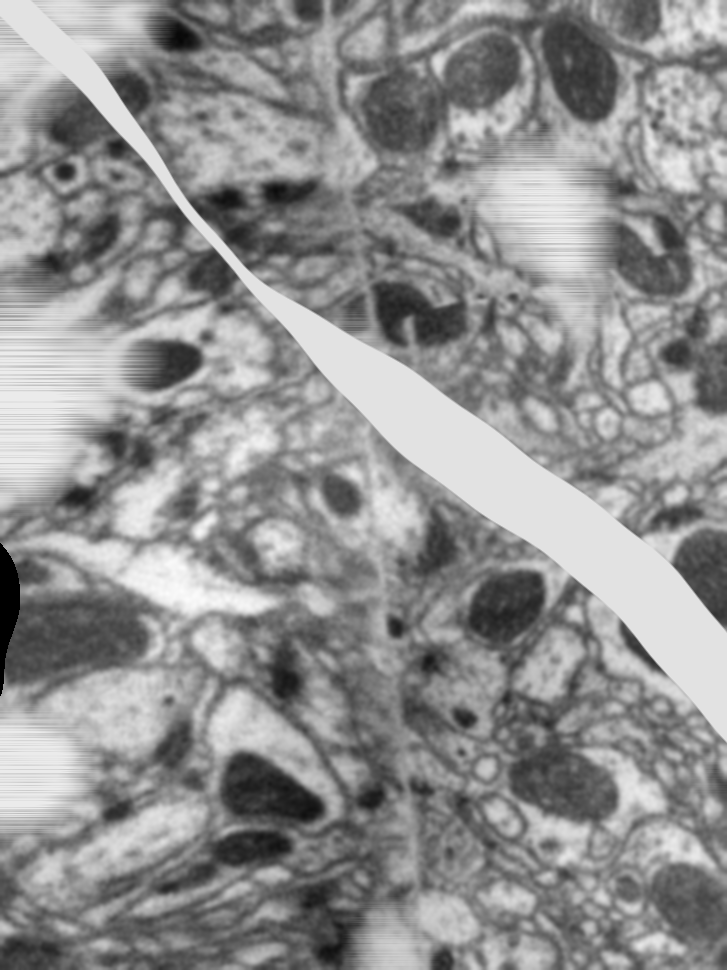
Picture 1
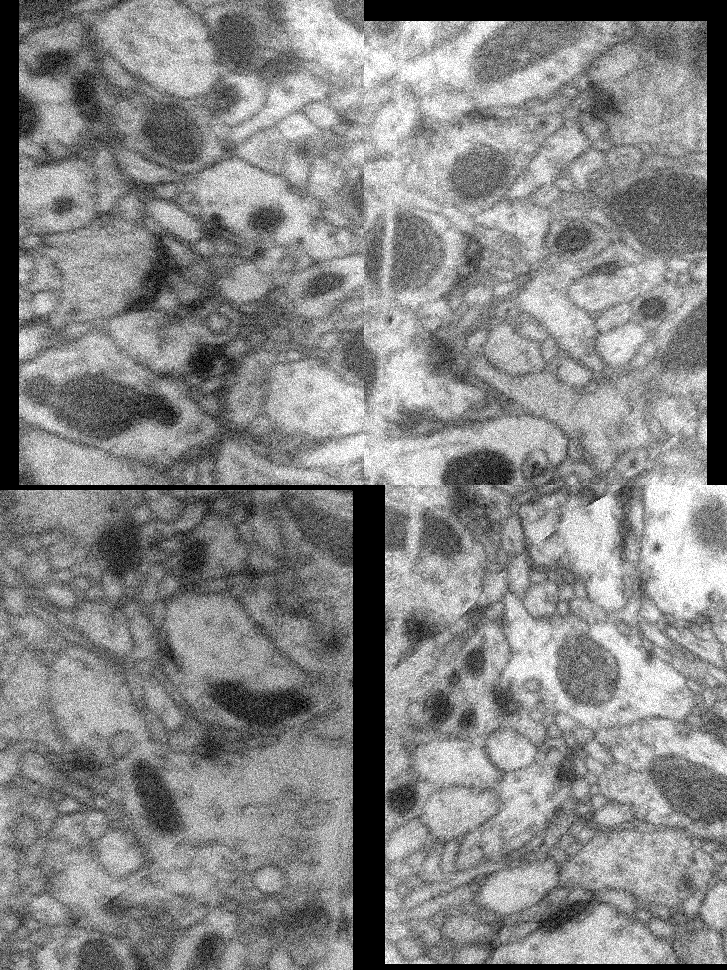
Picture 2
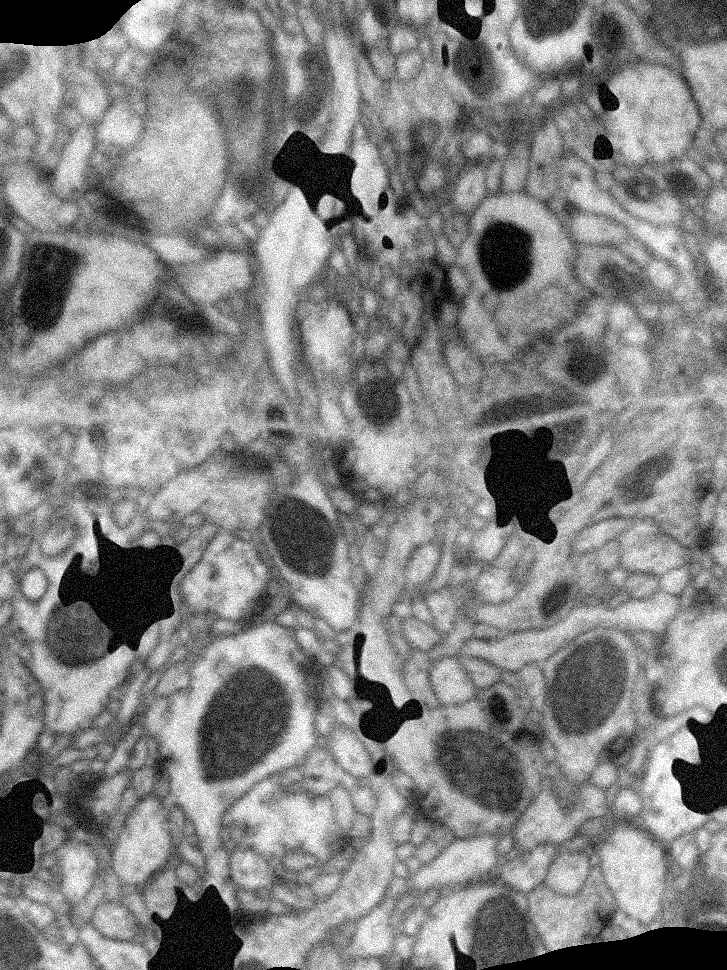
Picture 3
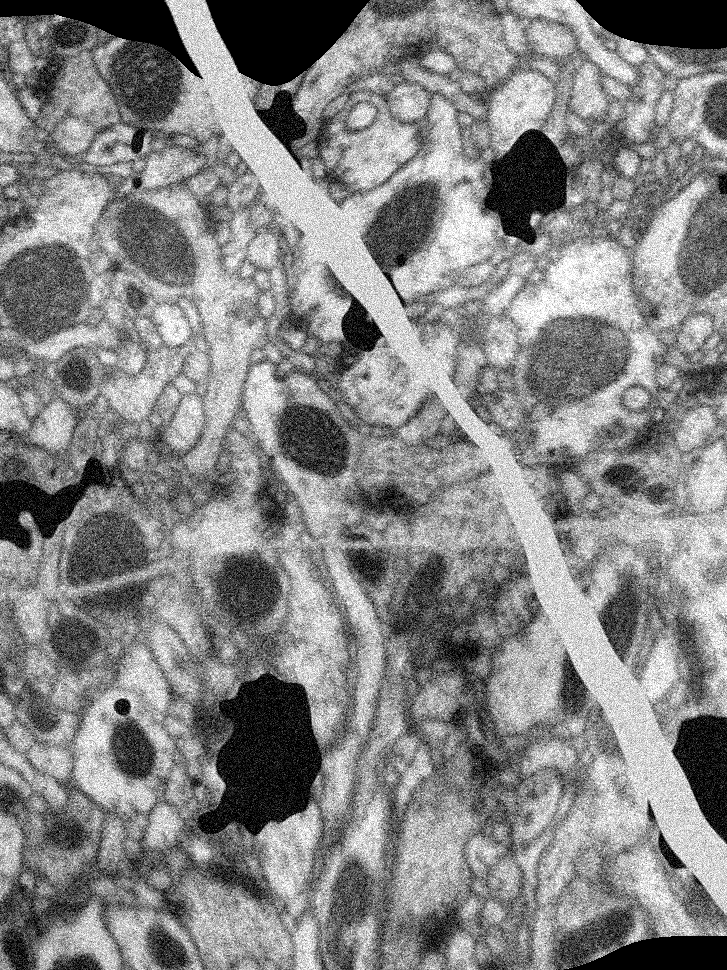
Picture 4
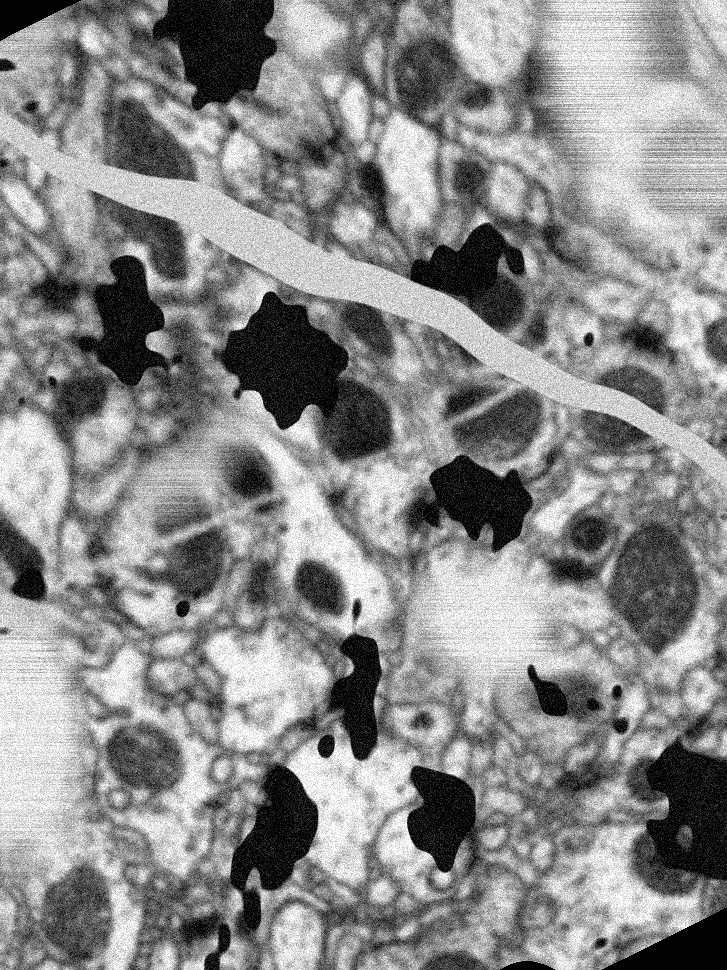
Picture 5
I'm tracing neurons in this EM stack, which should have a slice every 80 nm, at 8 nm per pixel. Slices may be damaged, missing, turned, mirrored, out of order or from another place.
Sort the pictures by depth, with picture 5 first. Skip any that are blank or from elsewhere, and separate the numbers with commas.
5, 2, 4, 3, 1

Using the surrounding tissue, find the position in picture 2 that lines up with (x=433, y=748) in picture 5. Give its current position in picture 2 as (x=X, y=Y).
(x=695, y=446)

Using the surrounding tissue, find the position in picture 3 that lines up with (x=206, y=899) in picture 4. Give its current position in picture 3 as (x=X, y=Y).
(x=436, y=127)

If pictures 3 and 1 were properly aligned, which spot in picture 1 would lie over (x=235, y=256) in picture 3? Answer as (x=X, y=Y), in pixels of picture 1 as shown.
(x=203, y=641)

